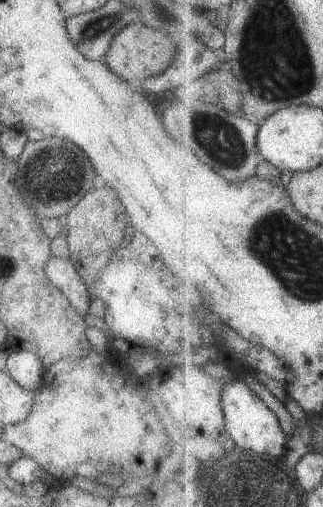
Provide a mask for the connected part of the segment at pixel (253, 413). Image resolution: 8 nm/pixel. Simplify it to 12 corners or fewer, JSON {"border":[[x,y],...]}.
{"border":[[247,383],[223,389],[237,450],[283,458],[280,419]]}

